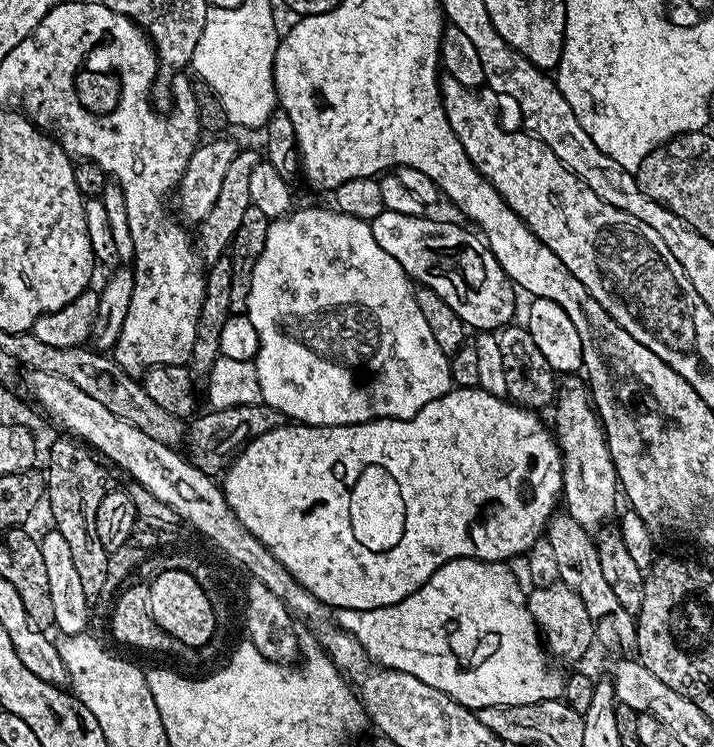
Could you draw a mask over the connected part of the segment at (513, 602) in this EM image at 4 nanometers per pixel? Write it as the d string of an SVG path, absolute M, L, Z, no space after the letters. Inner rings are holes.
M470 558L451 560L442 565L421 588L414 590L414 594L407 596L401 604L386 606L378 610L346 610L342 608L338 612L338 623L364 647L364 651L367 652L369 658L379 664L380 667L393 668L399 672L414 674L414 678L426 682L426 686L434 686L434 690L442 690L462 706L473 710L490 706L521 706L526 703L542 702L543 700L559 700L564 695L565 677L563 675L559 676L544 661L546 648L542 643L540 629L533 622L528 609L527 595L519 589L518 582L515 581L515 576L508 569L507 563L499 560L471 560Z

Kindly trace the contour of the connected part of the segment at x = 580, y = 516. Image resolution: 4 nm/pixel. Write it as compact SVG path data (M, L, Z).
M572 374L559 381L555 408L554 439L560 445L564 458L563 507L578 522L578 526L585 528L589 534L599 533L607 525L604 523L612 515L612 519L617 515L618 481L616 467L604 437L604 426L592 402L590 389L579 375Z

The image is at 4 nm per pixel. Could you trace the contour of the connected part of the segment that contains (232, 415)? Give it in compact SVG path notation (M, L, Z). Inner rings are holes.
M266 403L251 404L250 406L230 406L219 410L205 411L205 416L197 415L191 421L186 432L187 455L194 466L208 476L219 477L232 463L237 452L249 440L258 438L270 430L274 430L282 420L280 413ZM197 419L197 420L196 420ZM196 420L196 421L195 421Z

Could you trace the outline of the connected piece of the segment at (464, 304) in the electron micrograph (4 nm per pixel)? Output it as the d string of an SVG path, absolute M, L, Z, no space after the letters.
M385 211L370 223L378 246L382 246L382 250L386 250L386 254L390 254L390 258L394 258L398 266L402 266L408 279L434 290L434 294L438 294L438 298L442 298L442 302L446 302L446 306L450 306L450 310L454 310L454 314L458 314L458 318L462 318L462 322L469 329L491 332L513 323L515 316L512 315L516 312L518 292L502 266L498 266L496 255L488 249L487 243L475 231L467 232L448 220L428 219L427 215L411 216Z

